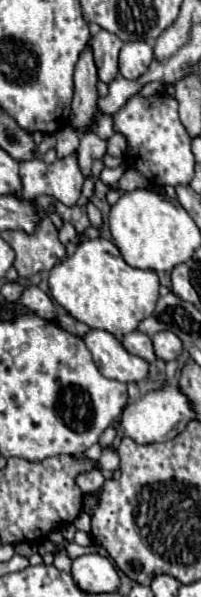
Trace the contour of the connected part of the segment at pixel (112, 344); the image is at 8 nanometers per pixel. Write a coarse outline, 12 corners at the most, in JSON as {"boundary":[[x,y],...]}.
{"boundary":[[89,330],[83,342],[105,378],[139,382],[149,372],[107,330]]}

